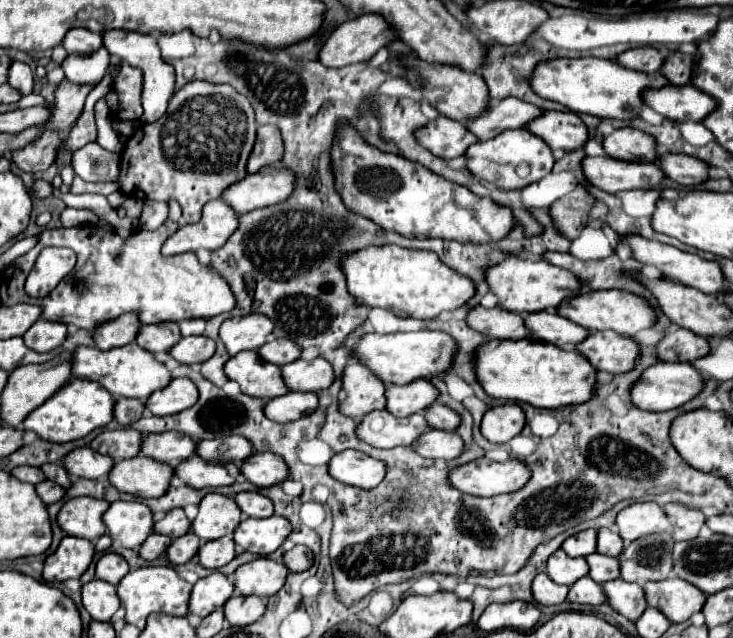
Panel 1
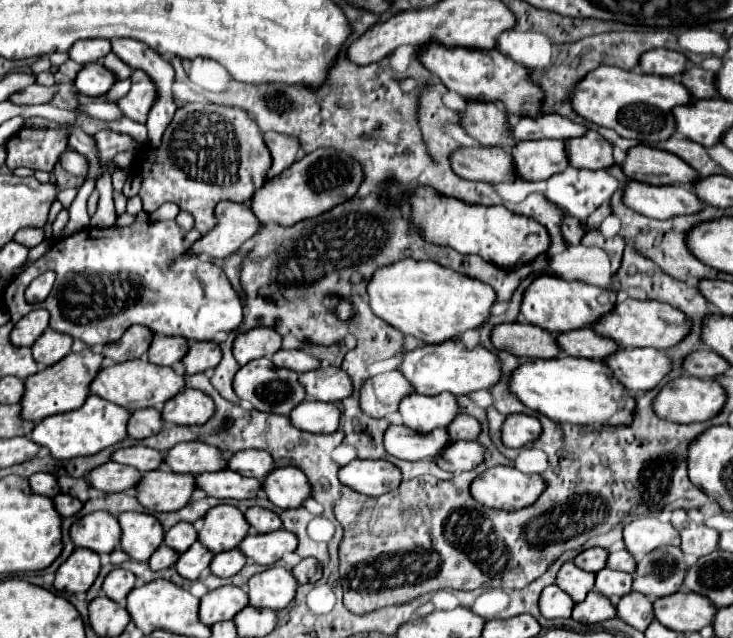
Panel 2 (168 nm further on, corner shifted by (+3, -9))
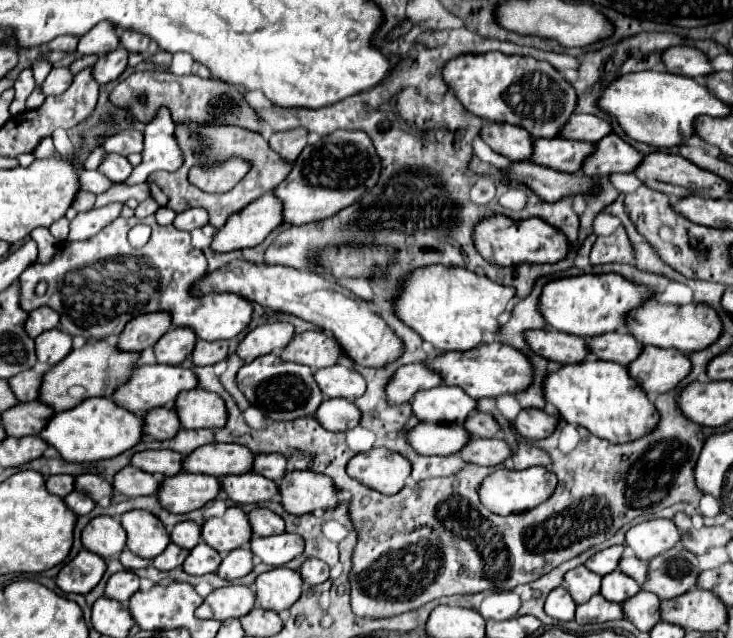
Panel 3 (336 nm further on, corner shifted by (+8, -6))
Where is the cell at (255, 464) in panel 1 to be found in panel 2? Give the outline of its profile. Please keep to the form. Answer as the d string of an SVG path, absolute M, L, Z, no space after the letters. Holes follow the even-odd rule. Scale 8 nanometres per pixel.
M279 467L263 483L269 501L281 509L297 509L311 497L311 483L297 467Z

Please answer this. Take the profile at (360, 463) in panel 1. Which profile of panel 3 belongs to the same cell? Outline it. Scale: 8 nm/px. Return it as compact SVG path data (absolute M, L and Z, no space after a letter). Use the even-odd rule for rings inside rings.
M372 448L356 454L348 462L346 472L360 484L390 496L402 490L406 478L410 476L410 462L386 448Z

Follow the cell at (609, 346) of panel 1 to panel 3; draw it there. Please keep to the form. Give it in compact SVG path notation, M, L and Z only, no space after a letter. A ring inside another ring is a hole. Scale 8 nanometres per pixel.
M644 346L640 356L632 360L626 370L646 394L662 394L690 372L690 360L678 350Z

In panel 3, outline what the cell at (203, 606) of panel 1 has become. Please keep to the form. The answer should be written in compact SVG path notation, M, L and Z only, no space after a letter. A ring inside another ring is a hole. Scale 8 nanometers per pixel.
M228 584L208 594L196 614L204 620L224 622L228 618L244 616L246 612L250 612L250 608L254 608L254 602L254 592L248 586Z

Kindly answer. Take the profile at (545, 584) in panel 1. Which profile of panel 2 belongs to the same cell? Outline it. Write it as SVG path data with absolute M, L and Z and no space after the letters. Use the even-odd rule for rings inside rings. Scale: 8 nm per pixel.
M549 585L543 589L539 599L541 615L547 619L567 619L573 611L573 601L565 591L561 591L557 585Z

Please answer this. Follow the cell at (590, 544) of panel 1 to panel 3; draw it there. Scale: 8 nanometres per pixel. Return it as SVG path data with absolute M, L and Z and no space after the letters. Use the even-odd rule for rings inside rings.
M610 546L610 548L604 548L600 552L596 552L594 556L590 556L584 566L600 576L604 576L606 572L612 572L618 568L618 560L622 556L622 550L624 546Z

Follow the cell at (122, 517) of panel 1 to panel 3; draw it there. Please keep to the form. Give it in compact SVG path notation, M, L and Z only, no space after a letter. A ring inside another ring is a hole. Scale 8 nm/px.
M130 510L120 516L120 522L128 534L126 546L140 558L152 560L170 544L164 524L146 510Z

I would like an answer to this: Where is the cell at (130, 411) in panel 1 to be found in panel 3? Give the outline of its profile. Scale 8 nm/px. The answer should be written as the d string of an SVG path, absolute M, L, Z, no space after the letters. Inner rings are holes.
M166 406L152 408L142 416L142 420L144 420L142 434L154 440L168 440L170 436L174 436L174 432L178 432L178 426L180 426L176 412Z

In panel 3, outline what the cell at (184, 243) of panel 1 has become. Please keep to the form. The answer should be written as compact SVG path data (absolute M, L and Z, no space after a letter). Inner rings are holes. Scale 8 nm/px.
M268 192L242 210L230 214L226 224L216 230L210 248L214 252L232 252L260 244L278 224L282 224L282 204Z

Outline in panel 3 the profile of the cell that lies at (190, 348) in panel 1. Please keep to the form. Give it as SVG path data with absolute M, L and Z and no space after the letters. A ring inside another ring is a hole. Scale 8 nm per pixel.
M198 340L192 352L192 364L194 366L208 366L208 364L216 364L220 360L226 360L228 356L228 342L226 340L218 340L218 342L206 342L206 340Z

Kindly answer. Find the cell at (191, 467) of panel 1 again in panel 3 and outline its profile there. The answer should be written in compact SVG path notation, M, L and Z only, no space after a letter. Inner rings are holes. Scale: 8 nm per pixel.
M252 472L238 474L238 476L222 476L220 484L222 484L222 492L232 502L238 502L238 504L266 502L278 492L276 482L266 480L264 476L258 476Z

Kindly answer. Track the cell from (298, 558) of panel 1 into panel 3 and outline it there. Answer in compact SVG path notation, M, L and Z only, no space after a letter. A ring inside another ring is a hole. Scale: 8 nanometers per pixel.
M310 558L310 560L306 560L306 562L302 564L302 568L300 568L300 576L302 576L302 580L304 580L306 584L314 586L314 584L320 584L320 582L328 580L328 576L330 576L330 568L328 568L328 564L324 564L322 560Z

